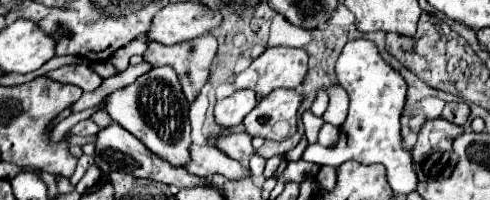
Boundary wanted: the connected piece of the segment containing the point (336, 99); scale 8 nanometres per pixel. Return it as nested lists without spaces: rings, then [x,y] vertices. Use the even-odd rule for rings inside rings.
[[[332,86],[326,90],[330,96],[330,106],[324,114],[324,120],[336,128],[344,124],[344,118],[348,114],[348,94],[342,90],[342,86]]]

